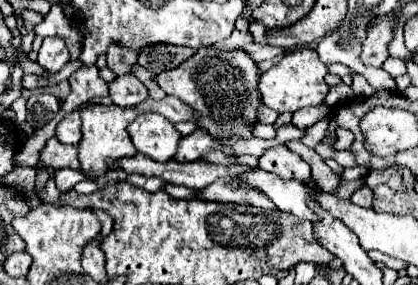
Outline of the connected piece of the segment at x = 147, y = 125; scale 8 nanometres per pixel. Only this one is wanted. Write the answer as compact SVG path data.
M142 113L128 125L128 133L132 137L138 153L154 159L154 161L170 161L178 151L178 143L182 135L176 131L174 123L166 121L158 113Z

